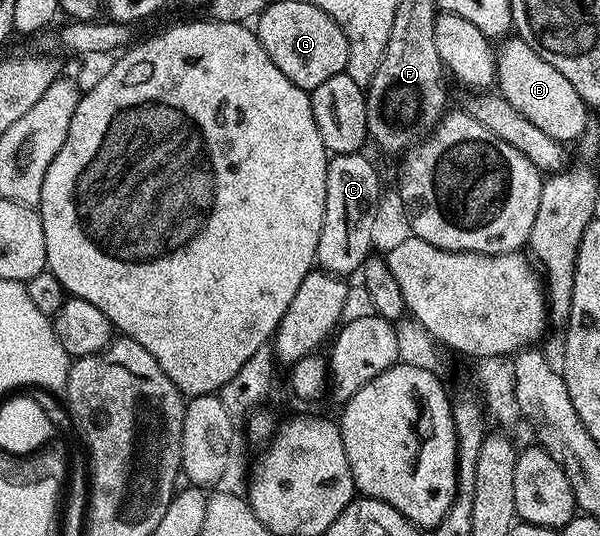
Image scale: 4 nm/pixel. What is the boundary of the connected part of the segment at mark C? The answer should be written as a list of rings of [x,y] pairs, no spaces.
[[[365,153],[335,154],[326,164],[326,195],[324,196],[324,220],[320,228],[318,241],[317,265],[323,271],[335,276],[346,276],[361,271],[362,261],[372,252],[370,240],[370,220],[376,207],[378,207],[378,170],[365,158]]]

